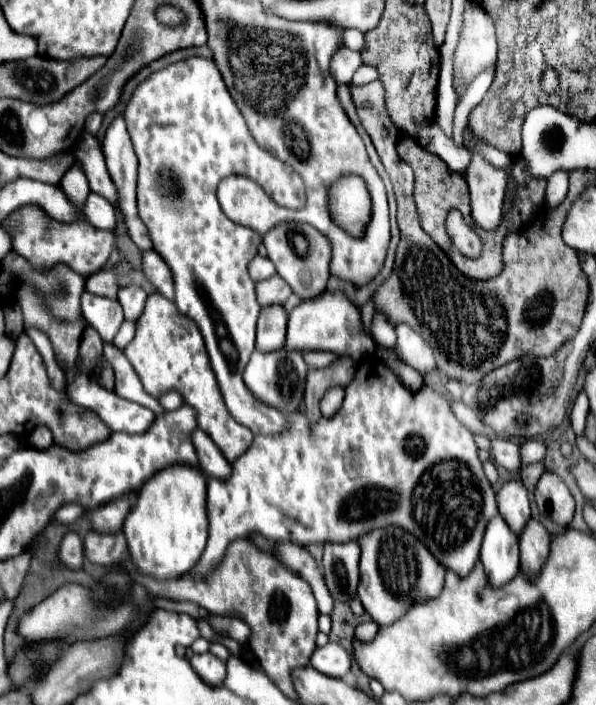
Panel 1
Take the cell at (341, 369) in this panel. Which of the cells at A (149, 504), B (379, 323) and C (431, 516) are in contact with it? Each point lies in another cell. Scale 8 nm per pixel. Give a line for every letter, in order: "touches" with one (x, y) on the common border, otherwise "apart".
A: apart
B: apart
C: touches (308, 420)

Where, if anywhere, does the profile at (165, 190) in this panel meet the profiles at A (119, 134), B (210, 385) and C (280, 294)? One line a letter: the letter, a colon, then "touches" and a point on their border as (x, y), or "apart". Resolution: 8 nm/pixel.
A: touches (136, 181)
B: touches (213, 369)
C: touches (256, 296)

